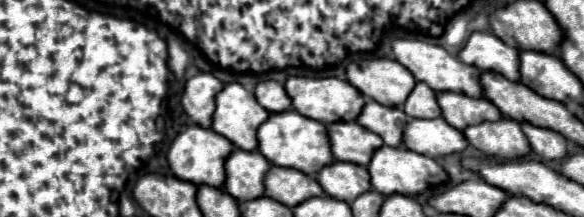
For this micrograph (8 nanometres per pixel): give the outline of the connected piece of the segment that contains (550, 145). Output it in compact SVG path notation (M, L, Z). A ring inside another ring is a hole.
M523 122L521 130L527 136L533 152L539 154L543 160L561 160L567 156L567 144L561 134L547 128L537 128L529 122Z

